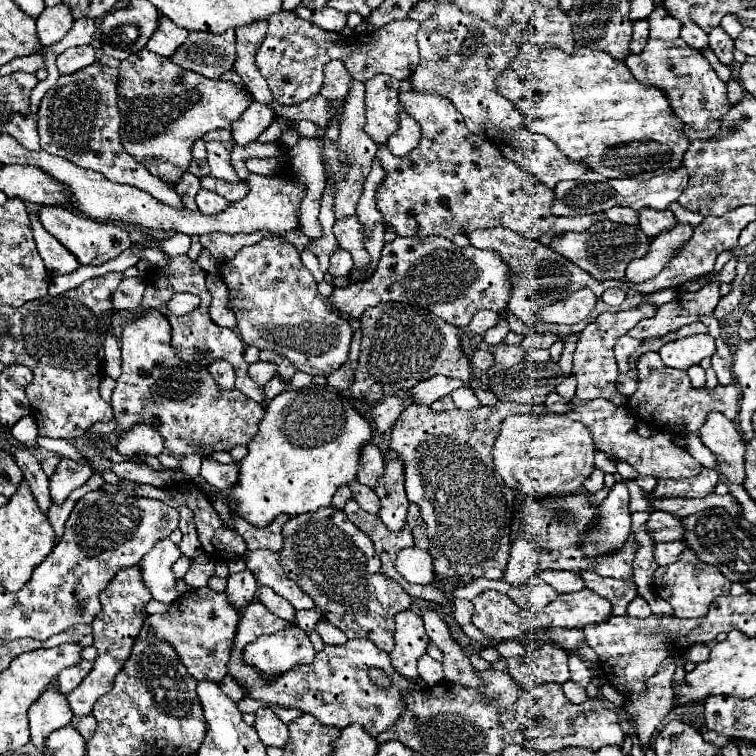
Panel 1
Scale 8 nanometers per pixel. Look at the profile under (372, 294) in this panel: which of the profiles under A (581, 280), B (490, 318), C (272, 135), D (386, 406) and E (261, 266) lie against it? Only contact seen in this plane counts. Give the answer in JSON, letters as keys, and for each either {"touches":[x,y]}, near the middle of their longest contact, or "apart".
{"A":{"touches":[505,264]},"B":{"touches":[480,310]},"C":"apart","D":"apart","E":{"touches":[336,312]}}

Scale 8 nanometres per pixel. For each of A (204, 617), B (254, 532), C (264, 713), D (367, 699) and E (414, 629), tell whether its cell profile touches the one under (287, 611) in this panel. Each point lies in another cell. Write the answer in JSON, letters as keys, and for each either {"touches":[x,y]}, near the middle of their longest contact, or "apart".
{"A":"apart","B":"apart","C":"apart","D":{"touches":[273,612]},"E":"apart"}

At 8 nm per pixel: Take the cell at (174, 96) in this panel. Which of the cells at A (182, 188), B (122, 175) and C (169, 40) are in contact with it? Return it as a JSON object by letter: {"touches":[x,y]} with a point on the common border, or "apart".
{"A":{"touches":[180,178]},"B":{"touches":[121,141]},"C":{"touches":[156,53]}}

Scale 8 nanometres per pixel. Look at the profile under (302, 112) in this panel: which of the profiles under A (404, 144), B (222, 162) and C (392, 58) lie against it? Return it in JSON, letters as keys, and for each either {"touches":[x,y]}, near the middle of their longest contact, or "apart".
{"A":"apart","B":"apart","C":{"touches":[297,104]}}

